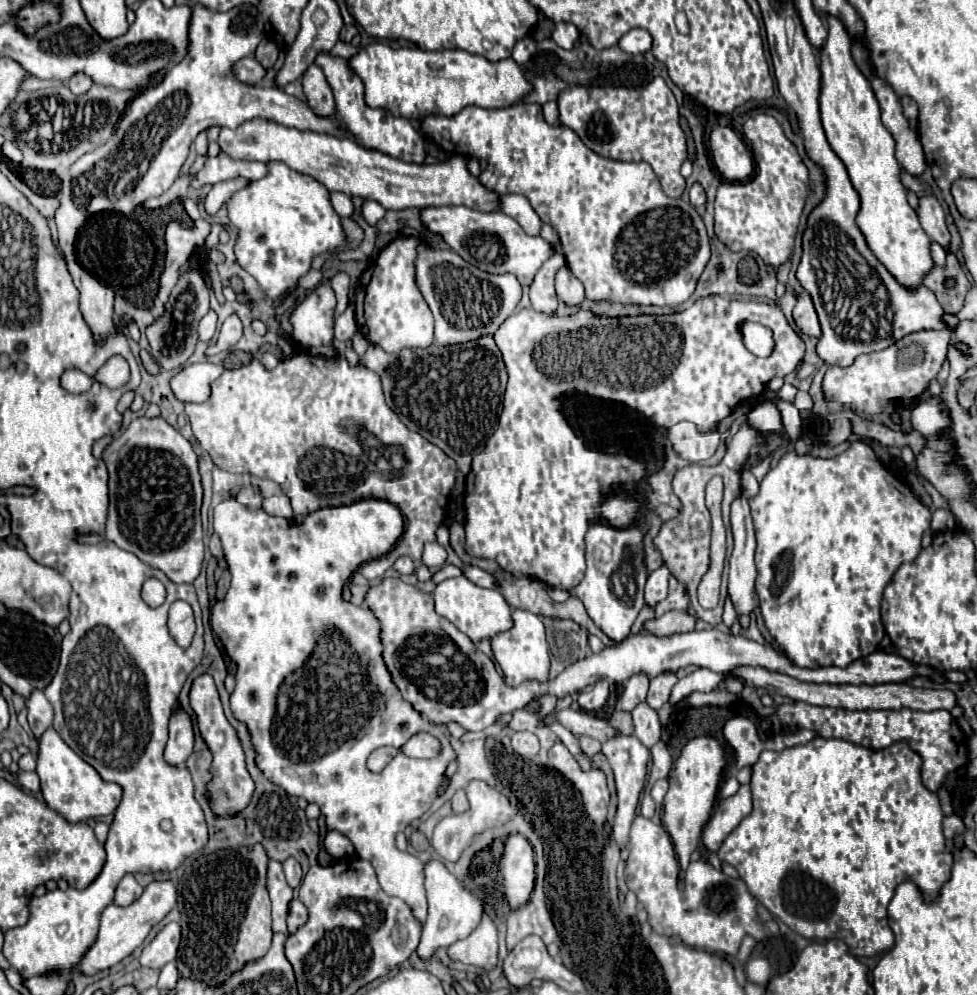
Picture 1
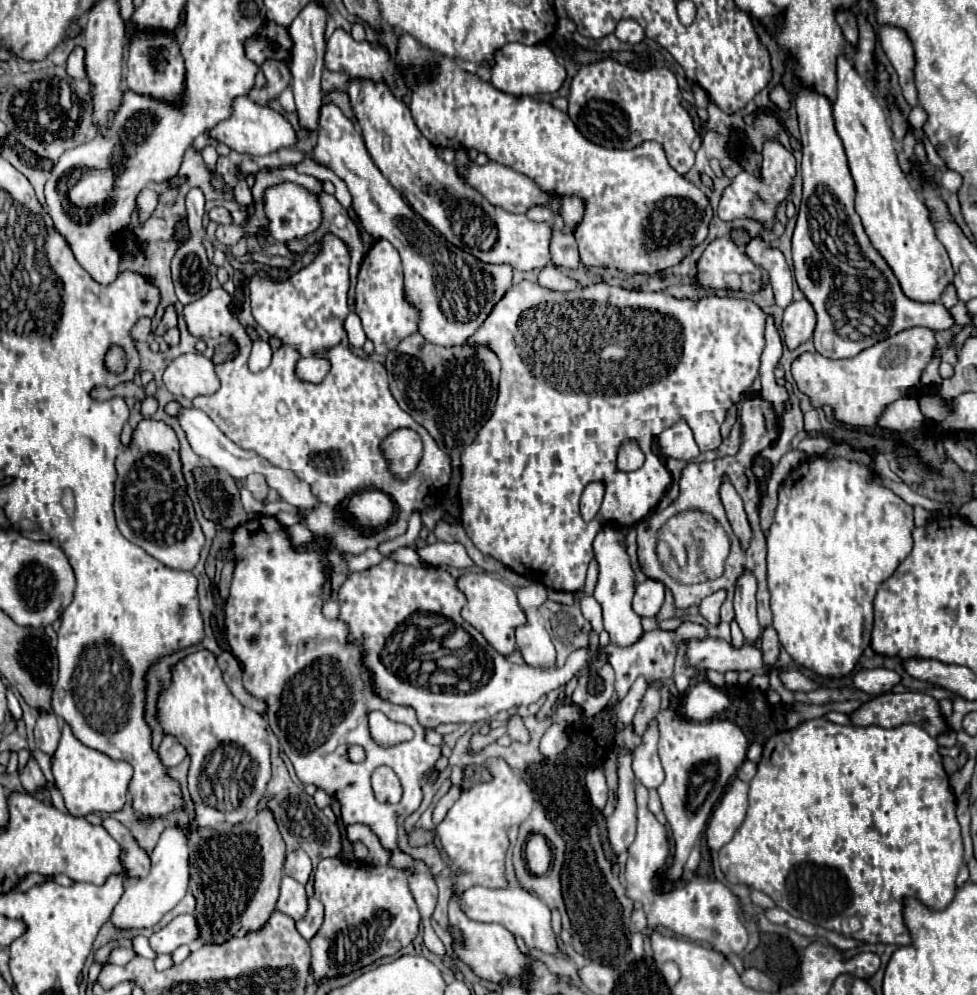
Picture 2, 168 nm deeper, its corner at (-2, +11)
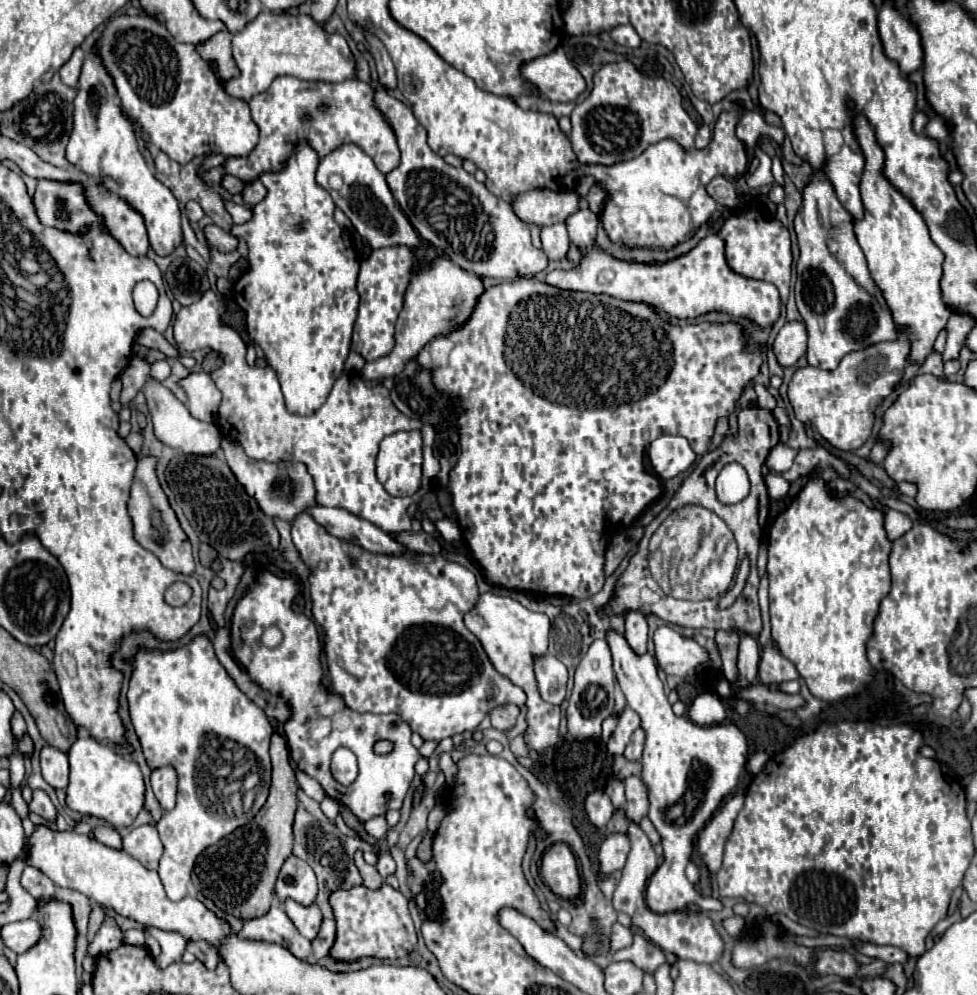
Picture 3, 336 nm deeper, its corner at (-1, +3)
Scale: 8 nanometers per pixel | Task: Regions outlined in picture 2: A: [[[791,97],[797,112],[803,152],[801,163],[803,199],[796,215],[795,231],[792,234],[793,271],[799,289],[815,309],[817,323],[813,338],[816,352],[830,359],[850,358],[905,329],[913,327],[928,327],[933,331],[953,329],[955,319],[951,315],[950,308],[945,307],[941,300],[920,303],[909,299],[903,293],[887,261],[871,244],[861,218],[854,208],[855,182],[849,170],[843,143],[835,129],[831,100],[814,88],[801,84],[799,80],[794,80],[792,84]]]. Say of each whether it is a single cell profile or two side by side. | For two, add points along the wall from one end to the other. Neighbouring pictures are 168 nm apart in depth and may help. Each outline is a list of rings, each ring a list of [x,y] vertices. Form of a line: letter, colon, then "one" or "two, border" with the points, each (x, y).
A: one

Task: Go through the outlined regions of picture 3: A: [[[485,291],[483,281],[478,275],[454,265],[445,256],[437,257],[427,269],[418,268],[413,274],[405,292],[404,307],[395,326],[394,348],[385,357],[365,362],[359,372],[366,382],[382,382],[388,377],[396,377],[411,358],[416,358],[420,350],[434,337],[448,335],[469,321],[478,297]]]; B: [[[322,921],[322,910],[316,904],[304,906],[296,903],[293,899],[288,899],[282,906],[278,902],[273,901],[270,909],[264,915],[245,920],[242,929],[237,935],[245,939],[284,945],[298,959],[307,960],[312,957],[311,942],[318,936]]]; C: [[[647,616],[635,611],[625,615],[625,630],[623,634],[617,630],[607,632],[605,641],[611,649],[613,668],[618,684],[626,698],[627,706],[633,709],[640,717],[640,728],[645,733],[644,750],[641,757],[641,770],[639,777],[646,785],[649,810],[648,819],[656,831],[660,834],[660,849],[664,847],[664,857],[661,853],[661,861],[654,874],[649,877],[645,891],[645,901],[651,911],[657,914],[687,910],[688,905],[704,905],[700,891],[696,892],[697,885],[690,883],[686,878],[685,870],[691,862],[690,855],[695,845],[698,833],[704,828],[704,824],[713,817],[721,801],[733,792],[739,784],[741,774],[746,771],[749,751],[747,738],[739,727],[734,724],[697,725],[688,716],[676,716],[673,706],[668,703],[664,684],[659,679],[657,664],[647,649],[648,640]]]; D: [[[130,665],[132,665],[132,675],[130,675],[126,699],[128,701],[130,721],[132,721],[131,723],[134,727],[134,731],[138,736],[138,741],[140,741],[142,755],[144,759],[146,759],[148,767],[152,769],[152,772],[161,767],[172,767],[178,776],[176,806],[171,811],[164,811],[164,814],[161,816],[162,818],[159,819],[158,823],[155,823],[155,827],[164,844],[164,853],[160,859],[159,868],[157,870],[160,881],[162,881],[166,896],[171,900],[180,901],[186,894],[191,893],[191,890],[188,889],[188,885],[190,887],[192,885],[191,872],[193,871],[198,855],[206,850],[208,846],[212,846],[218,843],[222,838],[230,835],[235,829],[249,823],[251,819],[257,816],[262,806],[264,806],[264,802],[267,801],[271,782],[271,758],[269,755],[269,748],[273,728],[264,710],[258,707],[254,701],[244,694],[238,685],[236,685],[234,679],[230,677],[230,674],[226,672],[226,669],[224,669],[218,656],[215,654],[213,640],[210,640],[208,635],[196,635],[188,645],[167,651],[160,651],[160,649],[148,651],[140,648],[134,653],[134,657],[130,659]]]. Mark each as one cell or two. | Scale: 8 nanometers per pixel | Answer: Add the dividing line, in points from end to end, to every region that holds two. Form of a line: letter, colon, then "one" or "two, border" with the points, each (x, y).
A: one
B: two, border (283, 906), (295, 928), (311, 941)
C: two, border (623, 634), (626, 643), (636, 653), (647, 652)
D: one

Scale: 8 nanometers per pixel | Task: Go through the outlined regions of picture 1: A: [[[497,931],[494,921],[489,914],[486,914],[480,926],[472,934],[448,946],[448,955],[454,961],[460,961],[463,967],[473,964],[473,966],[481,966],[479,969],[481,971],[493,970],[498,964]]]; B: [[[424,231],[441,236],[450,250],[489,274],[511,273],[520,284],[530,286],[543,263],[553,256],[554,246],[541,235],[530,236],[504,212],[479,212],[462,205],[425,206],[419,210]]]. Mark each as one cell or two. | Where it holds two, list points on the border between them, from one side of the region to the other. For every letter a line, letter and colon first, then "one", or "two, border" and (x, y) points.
A: one
B: one

